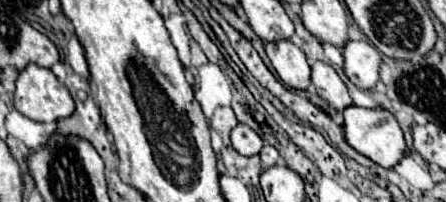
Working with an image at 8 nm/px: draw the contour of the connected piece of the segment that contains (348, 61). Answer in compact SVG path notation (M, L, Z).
M347 40L347 46L341 48L343 54L343 72L347 78L363 88L371 90L379 82L379 50L365 40Z

